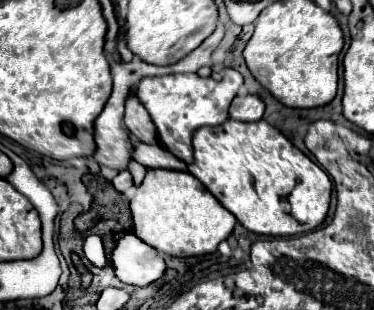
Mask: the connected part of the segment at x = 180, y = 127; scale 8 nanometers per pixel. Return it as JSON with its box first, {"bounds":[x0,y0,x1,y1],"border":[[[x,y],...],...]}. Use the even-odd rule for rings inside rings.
{"bounds":[137,69,243,165],"border":[[[227,69],[223,81],[217,83],[211,77],[199,77],[197,73],[183,73],[183,75],[169,75],[169,77],[147,77],[141,81],[137,89],[137,99],[149,111],[161,145],[171,151],[175,157],[185,161],[187,165],[193,161],[193,147],[191,137],[199,127],[207,125],[221,125],[229,119],[229,105],[237,95],[243,77],[235,69]]]}

